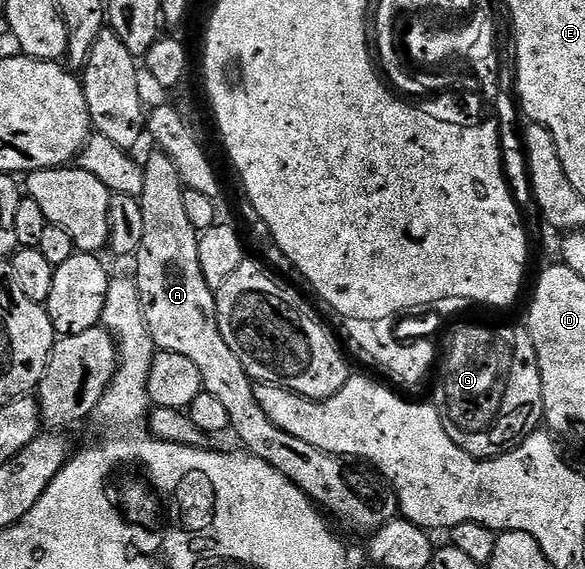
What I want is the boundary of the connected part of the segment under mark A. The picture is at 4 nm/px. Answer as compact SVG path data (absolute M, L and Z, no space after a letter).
M154 151L150 158L145 158L142 166L144 171L144 191L141 195L142 210L144 211L144 239L140 239L140 247L136 254L138 261L138 294L144 311L146 326L150 338L154 340L155 350L163 353L184 355L200 371L200 379L204 392L214 396L228 411L230 429L238 436L243 450L251 453L256 459L264 459L268 467L276 467L280 475L287 477L292 484L300 487L310 496L310 500L325 511L335 522L347 525L354 533L373 535L393 519L399 516L398 497L389 484L381 480L369 481L366 477L354 473L354 469L347 458L320 451L320 447L312 447L312 443L304 443L304 439L296 439L296 435L288 435L288 431L280 431L276 423L264 415L260 403L256 403L255 382L250 380L248 371L244 371L244 363L232 355L232 347L224 343L224 335L220 335L218 322L218 298L215 290L208 287L204 279L204 271L200 271L200 251L198 250L199 230L192 227L188 214L184 211L184 186L180 171L176 171L176 163L168 159L168 155L161 151Z

